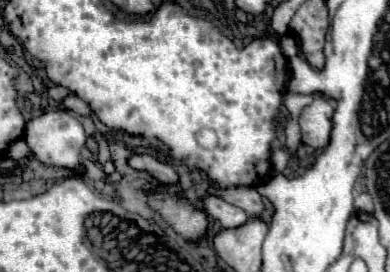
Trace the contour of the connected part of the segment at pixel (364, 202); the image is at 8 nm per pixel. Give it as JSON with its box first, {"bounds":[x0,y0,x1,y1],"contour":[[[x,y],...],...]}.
{"bounds":[354,192,374,214],"contour":[[[364,192],[364,194],[356,194],[356,198],[354,198],[354,206],[356,206],[356,210],[364,210],[364,212],[368,212],[368,214],[374,212],[372,198],[370,198],[366,192]]]}

